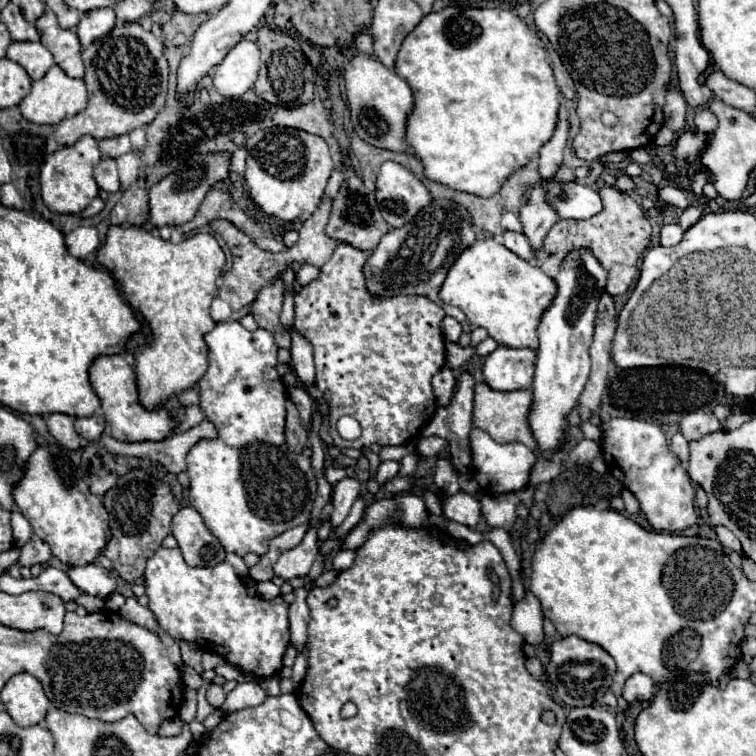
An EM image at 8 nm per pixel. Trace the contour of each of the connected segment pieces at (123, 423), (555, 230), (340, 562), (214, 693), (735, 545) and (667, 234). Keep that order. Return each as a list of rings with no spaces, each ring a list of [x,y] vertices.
[[[99,355],[89,367],[89,381],[101,401],[101,409],[109,425],[109,431],[117,441],[129,441],[129,443],[131,441],[161,441],[173,435],[175,421],[171,419],[169,411],[165,409],[147,411],[143,405],[139,405],[135,371],[123,359],[123,355]]]
[[[603,187],[601,199],[603,199],[605,207],[599,215],[585,219],[585,221],[575,221],[575,219],[557,221],[549,229],[543,249],[547,253],[553,253],[559,259],[563,259],[569,251],[573,251],[577,247],[589,247],[593,251],[593,255],[601,261],[601,265],[609,271],[607,293],[617,297],[617,295],[627,293],[627,289],[631,287],[631,283],[637,275],[637,263],[651,241],[651,223],[647,221],[645,209],[639,203],[635,203],[627,193],[621,193],[613,187]]]
[[[337,551],[333,555],[333,569],[339,573],[339,571],[345,571],[353,565],[353,555],[355,551]]]
[[[209,683],[209,687],[207,687],[207,701],[209,701],[215,709],[219,709],[219,707],[223,705],[223,701],[225,701],[225,691],[223,691],[223,687],[219,687],[219,685],[215,685],[215,683]]]
[[[717,525],[717,527],[711,527],[713,531],[715,531],[715,535],[717,535],[717,539],[723,543],[723,547],[727,547],[727,549],[731,549],[731,551],[737,551],[737,553],[741,553],[741,543],[739,543],[739,539],[727,529],[727,527],[723,527],[723,525]]]
[[[663,225],[661,229],[661,245],[665,247],[671,247],[671,245],[677,245],[683,237],[683,229],[679,225]]]

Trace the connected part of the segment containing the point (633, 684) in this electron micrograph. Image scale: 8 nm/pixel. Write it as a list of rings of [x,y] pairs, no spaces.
[[[635,673],[623,685],[623,699],[627,703],[633,703],[633,701],[649,701],[649,699],[653,699],[655,691],[657,691],[657,687],[655,687],[653,679],[649,679],[643,673]]]

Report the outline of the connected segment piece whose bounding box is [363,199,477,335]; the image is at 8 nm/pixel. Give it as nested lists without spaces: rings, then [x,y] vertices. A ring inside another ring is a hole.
[[[441,199],[433,201],[431,207],[425,207],[421,215],[417,215],[417,223],[407,223],[405,227],[391,229],[385,233],[367,259],[363,273],[365,273],[365,287],[371,293],[371,297],[395,297],[395,295],[423,295],[437,303],[447,315],[455,317],[465,333],[473,333],[473,327],[467,323],[465,313],[453,305],[447,305],[439,299],[439,287],[445,281],[445,275],[449,267],[453,265],[453,259],[469,247],[475,239],[475,231],[471,227],[471,219],[467,211],[461,211],[457,203]]]

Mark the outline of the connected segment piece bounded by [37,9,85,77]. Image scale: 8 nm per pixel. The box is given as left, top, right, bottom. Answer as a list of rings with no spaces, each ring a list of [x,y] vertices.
[[[45,11],[37,21],[37,31],[41,35],[41,43],[49,47],[55,63],[69,77],[83,77],[83,61],[81,61],[81,45],[77,33],[73,29],[61,29],[53,11]]]

